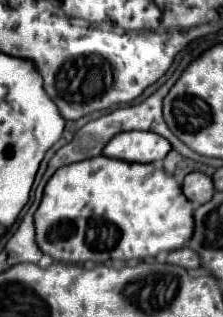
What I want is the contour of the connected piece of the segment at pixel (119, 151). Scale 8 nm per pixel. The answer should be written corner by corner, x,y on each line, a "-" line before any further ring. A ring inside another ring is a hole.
120,132
102,150
108,158
126,162
156,162
172,150
170,142
154,132

